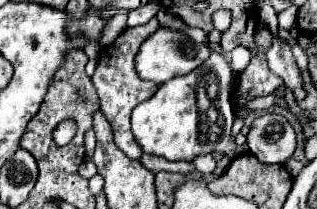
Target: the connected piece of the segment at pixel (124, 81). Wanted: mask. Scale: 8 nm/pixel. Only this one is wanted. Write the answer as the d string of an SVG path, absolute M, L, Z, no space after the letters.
M153 17L153 19L151 19L149 23L145 23L145 25L127 27L111 45L107 45L107 47L101 49L97 69L95 69L93 77L91 77L91 81L93 81L95 89L97 89L99 109L103 111L103 115L107 117L107 121L109 121L111 127L113 127L115 143L119 145L119 149L121 149L129 159L139 159L139 157L141 157L141 149L135 145L135 139L133 139L133 133L131 133L131 125L129 125L131 111L133 111L135 105L139 105L141 101L149 99L149 97L159 89L157 83L139 79L139 75L137 75L137 71L135 71L135 55L137 55L141 43L143 43L147 37L151 37L151 33L155 33L157 29L159 29L157 17Z

